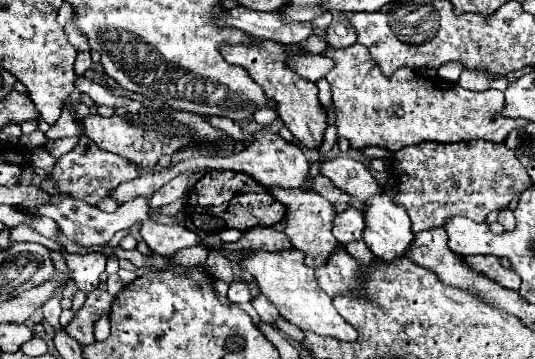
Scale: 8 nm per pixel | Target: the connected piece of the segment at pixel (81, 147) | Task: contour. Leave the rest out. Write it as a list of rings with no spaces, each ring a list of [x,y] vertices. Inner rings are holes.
[[[81,135],[75,149],[57,159],[55,169],[39,183],[39,189],[51,197],[67,193],[71,199],[79,199],[89,205],[97,205],[101,199],[109,197],[111,191],[119,183],[131,181],[137,175],[139,175],[139,169],[135,163],[131,163],[129,159],[123,159],[121,155],[115,155],[111,151],[103,151],[103,149],[95,147],[95,143],[91,143],[91,139]]]

